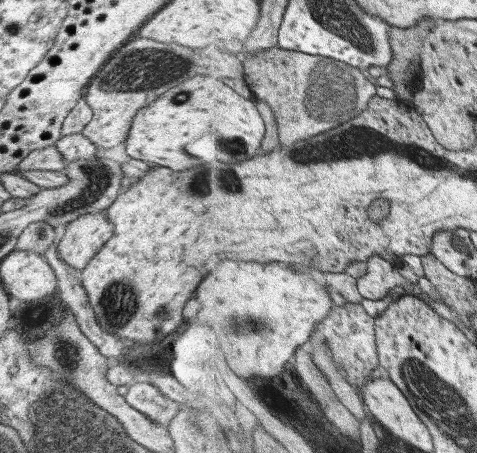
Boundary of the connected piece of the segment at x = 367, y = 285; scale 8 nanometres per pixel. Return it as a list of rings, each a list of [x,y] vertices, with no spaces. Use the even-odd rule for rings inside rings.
[[[382,255],[373,256],[369,262],[369,271],[359,279],[361,293],[366,299],[382,300],[389,295],[393,288],[402,286],[407,294],[422,296],[424,290],[420,284],[411,283],[392,262]]]

